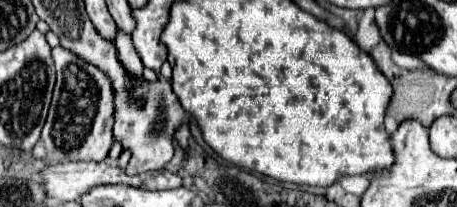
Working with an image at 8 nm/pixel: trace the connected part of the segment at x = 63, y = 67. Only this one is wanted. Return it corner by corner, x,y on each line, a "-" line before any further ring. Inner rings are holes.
61,45
53,49
57,83
51,109
41,137
33,147
33,157
43,161
103,161
113,143
115,123
115,87
111,79
95,65
79,59

